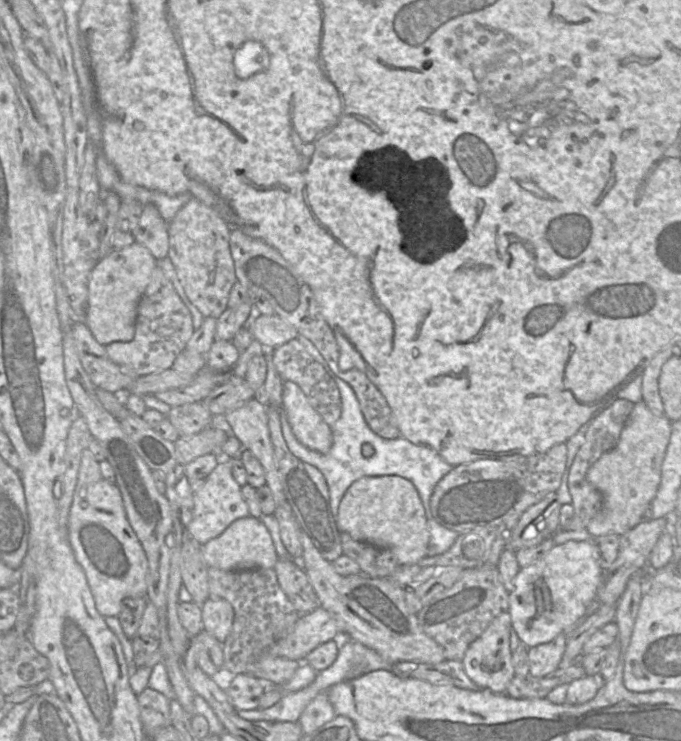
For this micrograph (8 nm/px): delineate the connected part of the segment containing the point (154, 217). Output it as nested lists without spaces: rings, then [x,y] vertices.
[[[147,204],[143,208],[136,230],[135,243],[145,246],[156,260],[168,255],[169,223],[163,219],[153,204]]]

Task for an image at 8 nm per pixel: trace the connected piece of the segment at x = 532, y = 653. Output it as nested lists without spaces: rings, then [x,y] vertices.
[[[560,633],[550,642],[528,648],[530,677],[542,678],[556,671],[563,659],[566,645],[567,635]]]

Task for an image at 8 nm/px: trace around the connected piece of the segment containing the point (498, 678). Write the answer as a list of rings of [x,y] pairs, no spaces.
[[[507,612],[495,617],[484,632],[467,648],[461,660],[467,676],[481,689],[504,694],[515,676],[510,648],[510,631],[513,629],[511,616]]]

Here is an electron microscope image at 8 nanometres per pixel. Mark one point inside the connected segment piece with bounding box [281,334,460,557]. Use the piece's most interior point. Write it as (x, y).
(345, 463)

